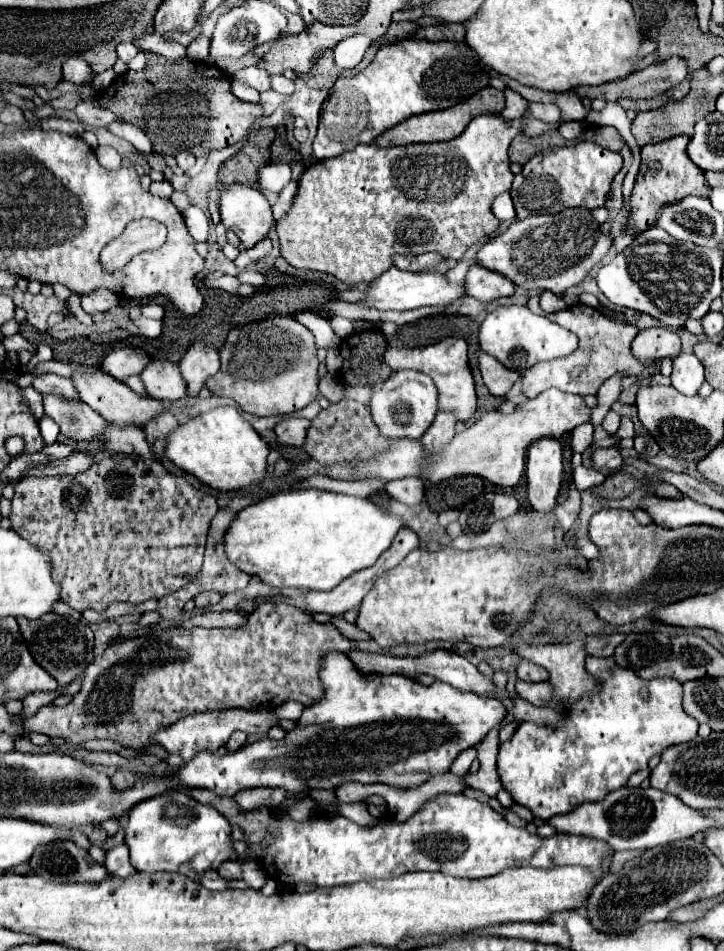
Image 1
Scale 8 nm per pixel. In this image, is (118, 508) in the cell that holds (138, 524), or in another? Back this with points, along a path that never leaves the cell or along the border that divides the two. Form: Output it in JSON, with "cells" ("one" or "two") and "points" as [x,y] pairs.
{"cells":"one","points":[[127,517]]}

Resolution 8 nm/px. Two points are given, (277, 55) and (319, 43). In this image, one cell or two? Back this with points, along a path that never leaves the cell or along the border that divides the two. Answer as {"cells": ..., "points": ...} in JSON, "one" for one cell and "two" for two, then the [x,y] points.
{"cells":"one","points":[[298,49]]}

